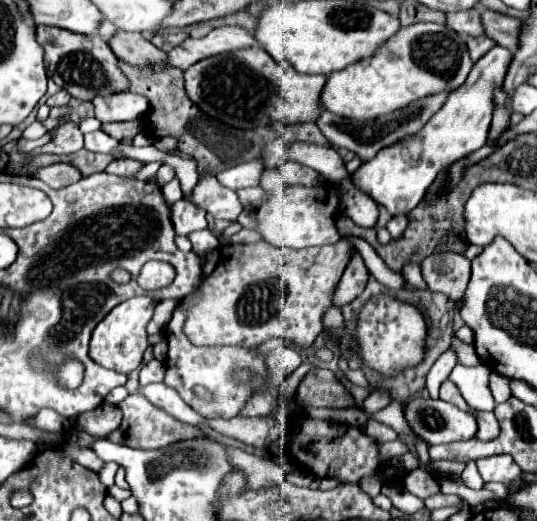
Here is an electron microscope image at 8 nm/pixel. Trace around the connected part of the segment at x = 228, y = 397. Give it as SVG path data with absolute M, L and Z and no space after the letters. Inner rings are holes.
M196 293L184 297L180 301L180 305L176 307L174 315L172 315L172 321L168 323L166 327L166 339L168 339L168 369L166 369L166 379L164 383L174 387L180 397L194 409L198 411L202 417L206 419L216 419L216 417L222 417L222 419L232 419L232 417L238 417L240 411L244 409L244 405L250 401L250 397L262 387L260 381L252 381L250 385L234 385L230 379L228 379L228 369L232 367L250 367L250 369L264 369L266 377L268 377L268 365L266 365L266 355L260 353L256 347L248 349L248 347L198 347L194 343L190 343L190 339L186 337L184 333L184 321L186 321L186 315L190 311L190 301L196 299ZM194 385L204 385L208 387L212 393L214 393L214 399L212 401L204 401L200 397L194 395L192 387Z

